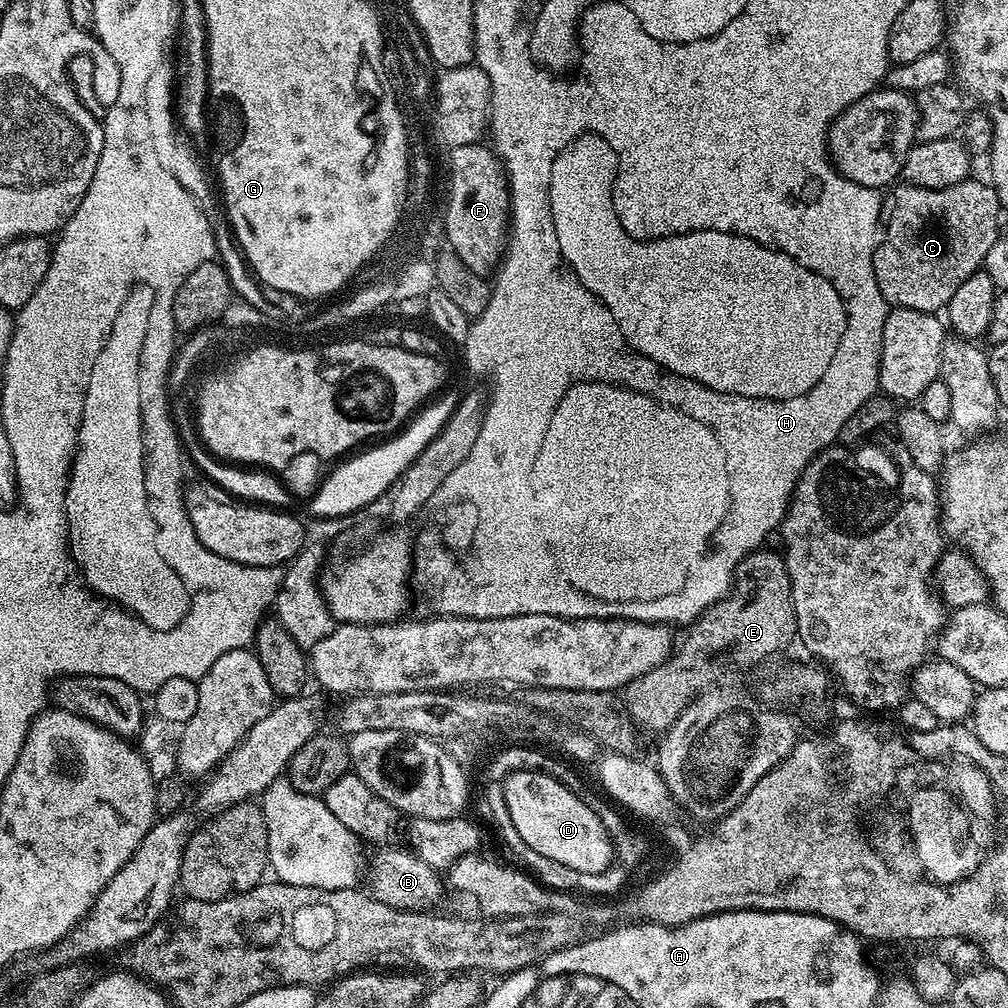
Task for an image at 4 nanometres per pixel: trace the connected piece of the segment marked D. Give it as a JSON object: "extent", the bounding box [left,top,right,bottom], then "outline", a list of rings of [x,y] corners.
{"extent":[502,771,613,874],"outline":[[[547,771],[510,773],[503,777],[502,789],[506,810],[527,846],[546,854],[546,858],[554,858],[554,862],[562,862],[562,866],[586,870],[586,874],[605,872],[613,867],[613,846],[607,830],[594,810],[586,806],[573,789]]]}

